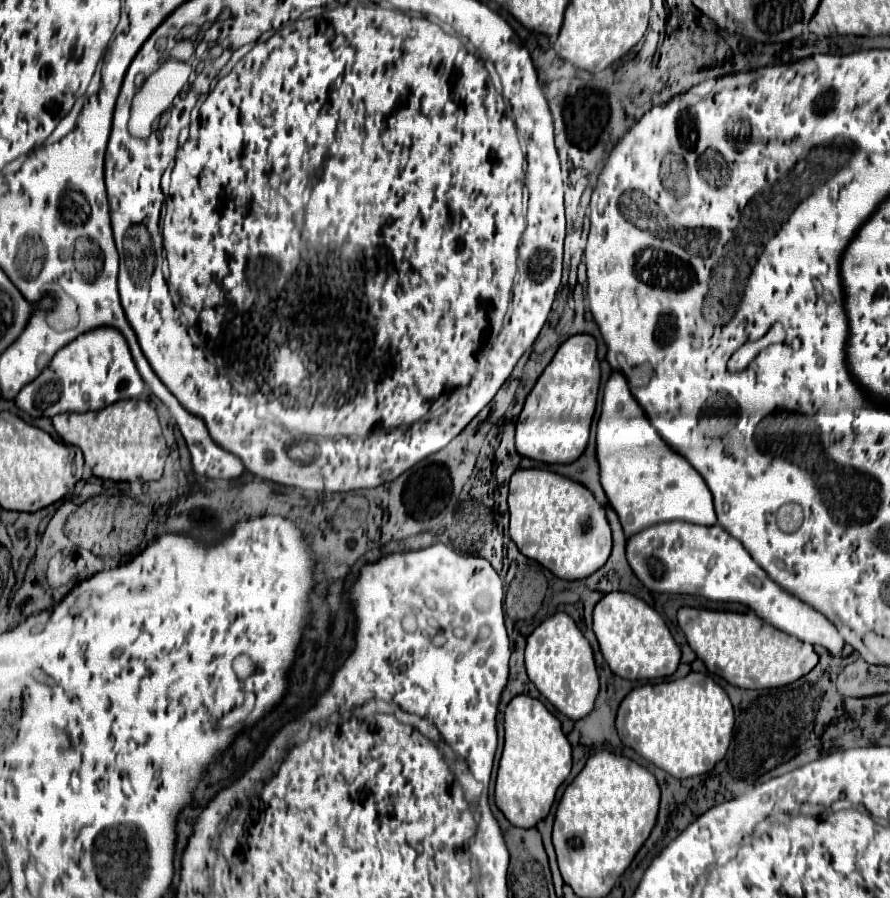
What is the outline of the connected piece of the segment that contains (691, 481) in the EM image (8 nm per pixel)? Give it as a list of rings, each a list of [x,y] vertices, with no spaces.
[[[614,371],[604,387],[602,415],[596,435],[596,455],[600,461],[602,487],[612,509],[620,517],[626,537],[674,519],[698,525],[716,523],[712,493],[708,491],[704,479],[652,429],[644,409],[630,393],[628,381],[620,371]]]

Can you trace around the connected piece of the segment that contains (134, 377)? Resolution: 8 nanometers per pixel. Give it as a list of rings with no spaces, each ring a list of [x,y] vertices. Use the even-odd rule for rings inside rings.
[[[96,327],[62,347],[40,377],[18,393],[16,405],[30,417],[54,417],[58,413],[100,411],[120,399],[138,397],[142,391],[144,381],[138,375],[126,339],[114,327]]]

